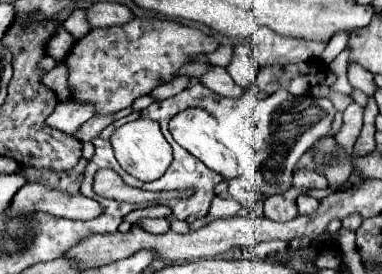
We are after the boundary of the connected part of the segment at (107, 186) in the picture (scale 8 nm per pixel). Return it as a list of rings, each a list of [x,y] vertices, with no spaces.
[[[110,168],[98,170],[94,176],[94,192],[98,196],[106,196],[112,200],[122,200],[122,202],[154,202],[154,200],[170,200],[170,198],[190,198],[192,190],[186,192],[144,192],[140,188],[132,188],[124,184],[124,180]]]

